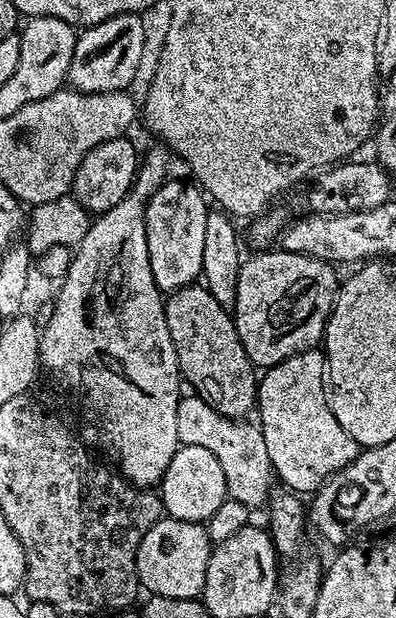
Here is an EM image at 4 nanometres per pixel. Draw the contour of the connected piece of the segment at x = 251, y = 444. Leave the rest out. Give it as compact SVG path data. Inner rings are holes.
M195 394L184 395L176 408L176 436L180 445L210 450L224 472L226 495L250 510L264 507L272 493L275 473L267 455L267 442L260 427L251 421L235 421L220 415Z

